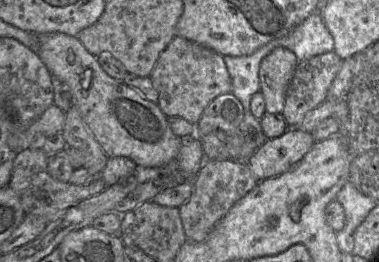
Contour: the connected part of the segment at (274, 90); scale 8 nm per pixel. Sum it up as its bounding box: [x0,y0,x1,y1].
[259,48,298,112]

